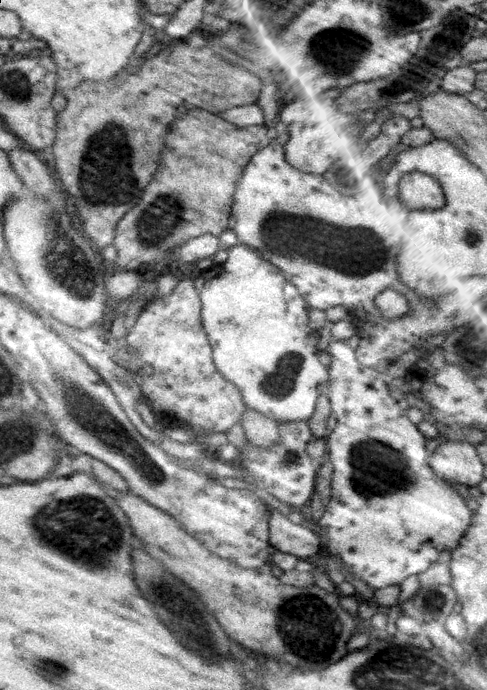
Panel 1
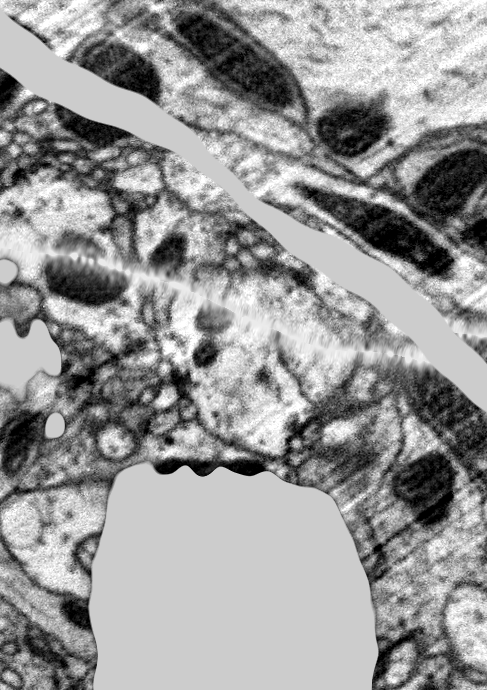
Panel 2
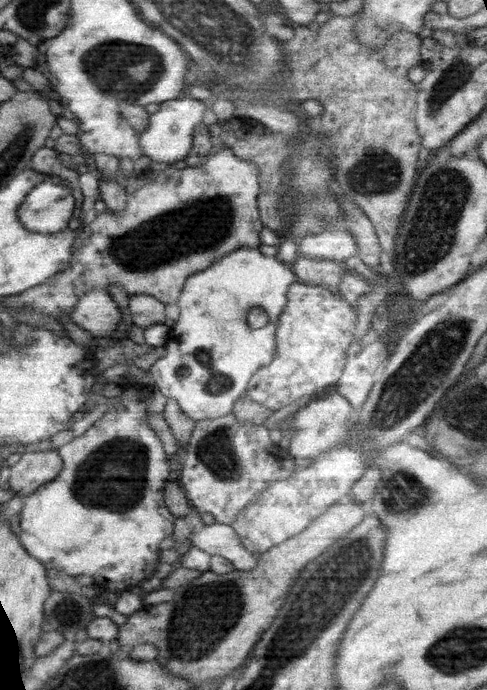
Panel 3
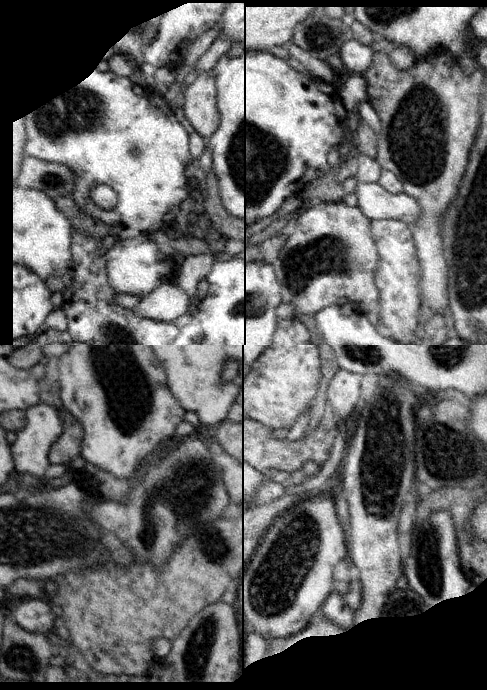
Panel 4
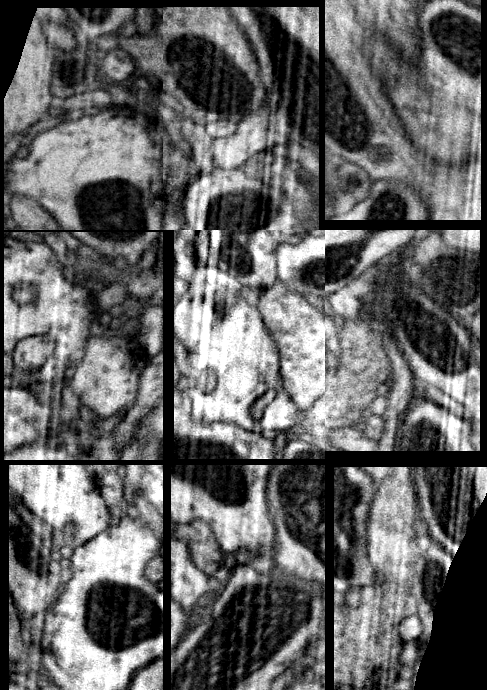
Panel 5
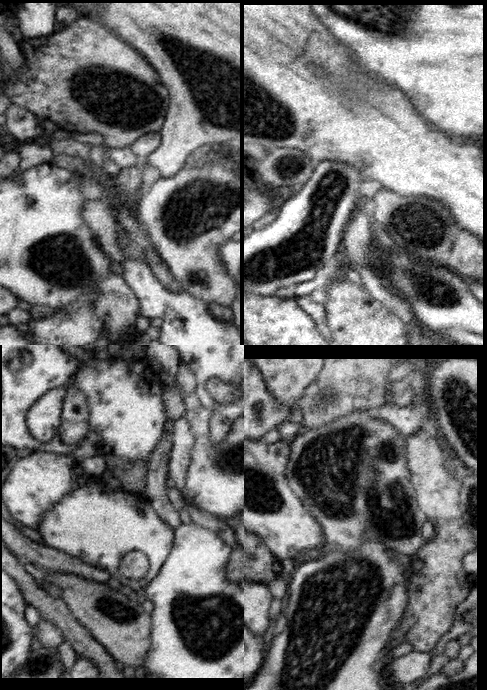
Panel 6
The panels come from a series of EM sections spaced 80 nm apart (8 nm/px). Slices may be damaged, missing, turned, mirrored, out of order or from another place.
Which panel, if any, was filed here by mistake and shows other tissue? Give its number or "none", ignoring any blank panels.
none

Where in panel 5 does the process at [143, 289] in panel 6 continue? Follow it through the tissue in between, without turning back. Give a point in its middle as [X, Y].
[224, 333]

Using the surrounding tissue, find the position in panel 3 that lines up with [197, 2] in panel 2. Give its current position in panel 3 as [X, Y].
[299, 666]

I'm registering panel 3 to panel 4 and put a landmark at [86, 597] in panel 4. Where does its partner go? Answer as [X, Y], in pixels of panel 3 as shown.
[323, 52]

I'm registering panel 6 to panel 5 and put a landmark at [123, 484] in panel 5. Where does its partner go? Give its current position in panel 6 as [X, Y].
[171, 504]

